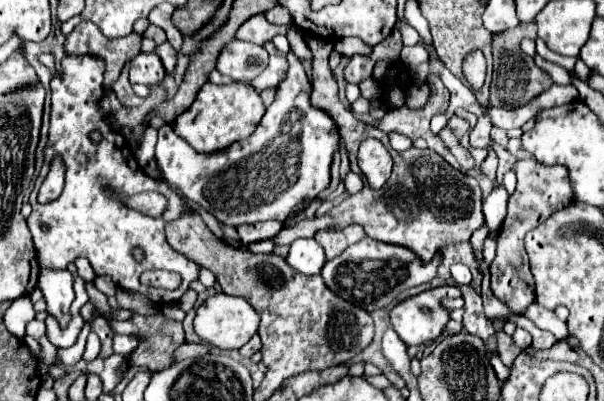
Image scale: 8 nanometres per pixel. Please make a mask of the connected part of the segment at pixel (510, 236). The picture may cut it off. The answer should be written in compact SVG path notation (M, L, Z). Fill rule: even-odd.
M518 160L514 166L518 186L516 192L510 196L508 202L508 214L498 234L498 246L494 262L490 264L489 271L492 274L492 292L506 302L516 314L522 314L528 304L536 300L534 294L534 280L530 266L523 266L528 263L529 258L524 247L524 236L526 232L540 226L554 210L560 210L562 206L572 202L572 190L568 182L568 170L564 166L542 166L536 160Z

